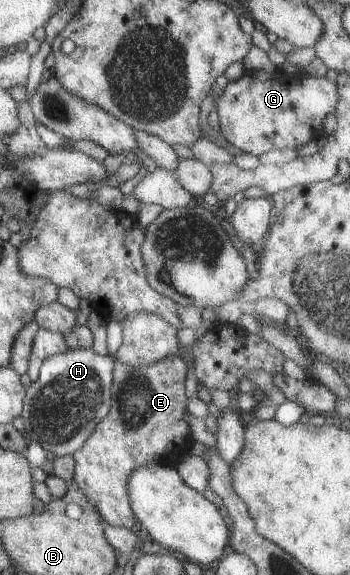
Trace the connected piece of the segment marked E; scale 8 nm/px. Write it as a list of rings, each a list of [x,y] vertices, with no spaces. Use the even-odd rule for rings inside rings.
[[[177,355],[162,357],[148,366],[128,366],[114,361],[112,367],[111,397],[108,412],[100,419],[96,428],[89,434],[83,445],[76,449],[71,457],[74,459],[72,479],[80,492],[94,503],[98,515],[109,525],[135,530],[138,528],[134,513],[126,496],[126,479],[137,466],[145,464],[176,464],[187,458],[185,450],[192,444],[188,423],[183,419],[185,407],[185,363]]]

